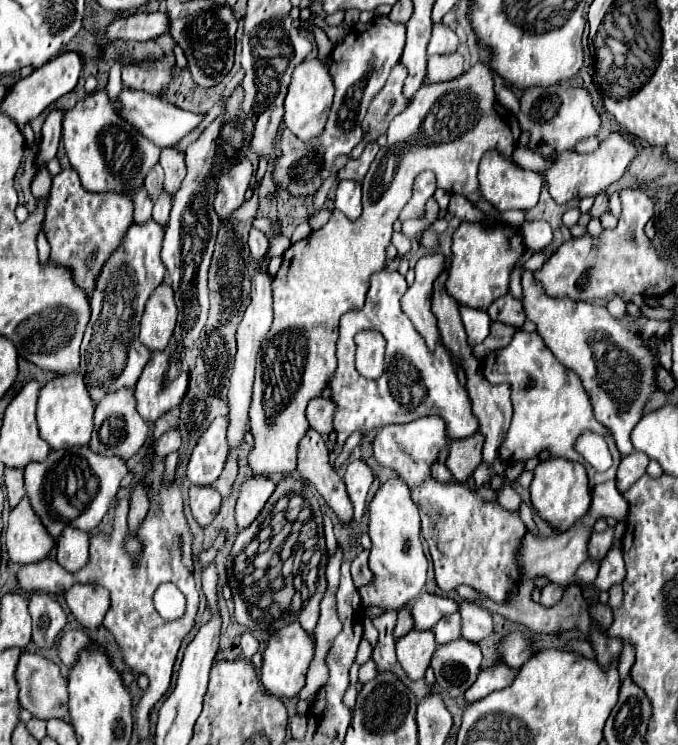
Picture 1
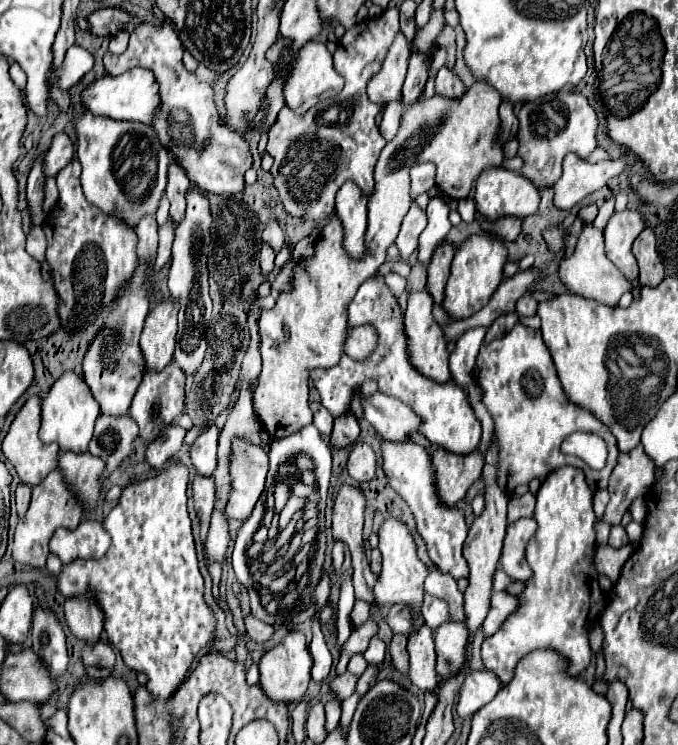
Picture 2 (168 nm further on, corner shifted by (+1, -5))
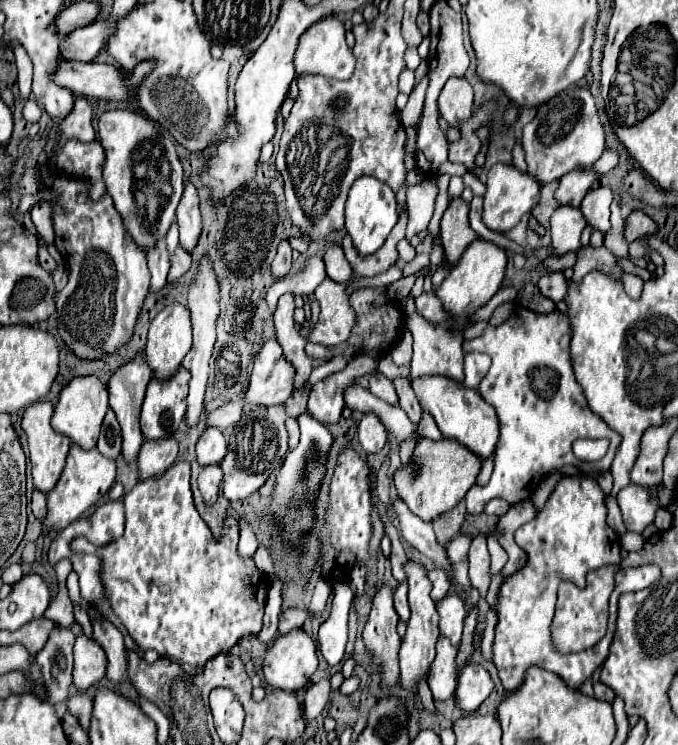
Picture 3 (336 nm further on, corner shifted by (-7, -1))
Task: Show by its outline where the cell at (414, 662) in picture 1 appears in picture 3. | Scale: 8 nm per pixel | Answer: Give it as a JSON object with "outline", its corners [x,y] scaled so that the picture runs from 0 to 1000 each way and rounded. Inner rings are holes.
{"outline":[[[649,852],[643,860],[643,882],[631,901],[631,919],[643,941],[664,938],[673,928],[673,877],[676,868]]]}

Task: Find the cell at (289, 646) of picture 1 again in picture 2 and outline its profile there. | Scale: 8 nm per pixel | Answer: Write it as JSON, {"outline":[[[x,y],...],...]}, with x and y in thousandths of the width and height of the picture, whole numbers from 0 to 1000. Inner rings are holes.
{"outline":[[[428,847],[416,863],[410,863],[404,871],[392,874],[383,885],[383,922],[389,933],[407,944],[428,944],[442,941],[454,925],[457,917],[457,898],[460,898],[460,879],[454,877],[454,863],[448,850]]]}

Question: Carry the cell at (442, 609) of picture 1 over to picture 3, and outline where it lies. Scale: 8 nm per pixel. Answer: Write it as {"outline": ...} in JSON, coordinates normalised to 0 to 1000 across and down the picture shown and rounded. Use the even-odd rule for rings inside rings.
{"outline":[[[593,783],[587,785],[587,791],[581,793],[581,809],[584,809],[584,823],[590,828],[590,834],[602,834],[605,831],[605,817],[602,817],[602,807],[599,799],[593,799]]]}

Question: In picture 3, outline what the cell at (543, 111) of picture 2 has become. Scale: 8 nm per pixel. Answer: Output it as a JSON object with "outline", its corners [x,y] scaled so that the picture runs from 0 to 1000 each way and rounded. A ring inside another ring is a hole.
{"outline":[[[844,114],[832,125],[799,138],[791,157],[773,170],[770,195],[776,203],[779,232],[799,248],[826,240],[847,224],[870,227],[894,200],[894,184],[873,125]]]}

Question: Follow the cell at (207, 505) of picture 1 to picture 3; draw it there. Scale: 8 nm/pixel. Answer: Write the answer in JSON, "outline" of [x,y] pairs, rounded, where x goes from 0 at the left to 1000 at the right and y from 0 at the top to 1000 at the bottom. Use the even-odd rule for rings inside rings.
{"outline":[[[322,624],[301,627],[298,635],[292,638],[292,654],[295,654],[295,662],[298,662],[298,667],[301,667],[301,675],[307,675],[307,678],[319,675],[324,651],[327,651],[327,630],[324,630]]]}

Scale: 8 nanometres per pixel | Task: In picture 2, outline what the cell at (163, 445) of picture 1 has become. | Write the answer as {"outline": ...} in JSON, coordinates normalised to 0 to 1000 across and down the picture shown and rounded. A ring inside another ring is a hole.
{"outline":[[[251,570],[230,592],[215,600],[215,621],[227,630],[239,630],[251,613],[257,613],[271,597],[274,576],[265,570]]]}

